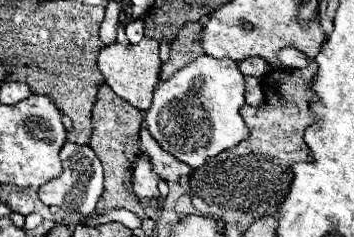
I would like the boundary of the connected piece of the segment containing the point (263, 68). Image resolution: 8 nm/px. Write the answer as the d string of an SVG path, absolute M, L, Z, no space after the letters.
M251 57L239 62L239 68L243 75L257 78L262 78L270 72L268 63L259 57Z

